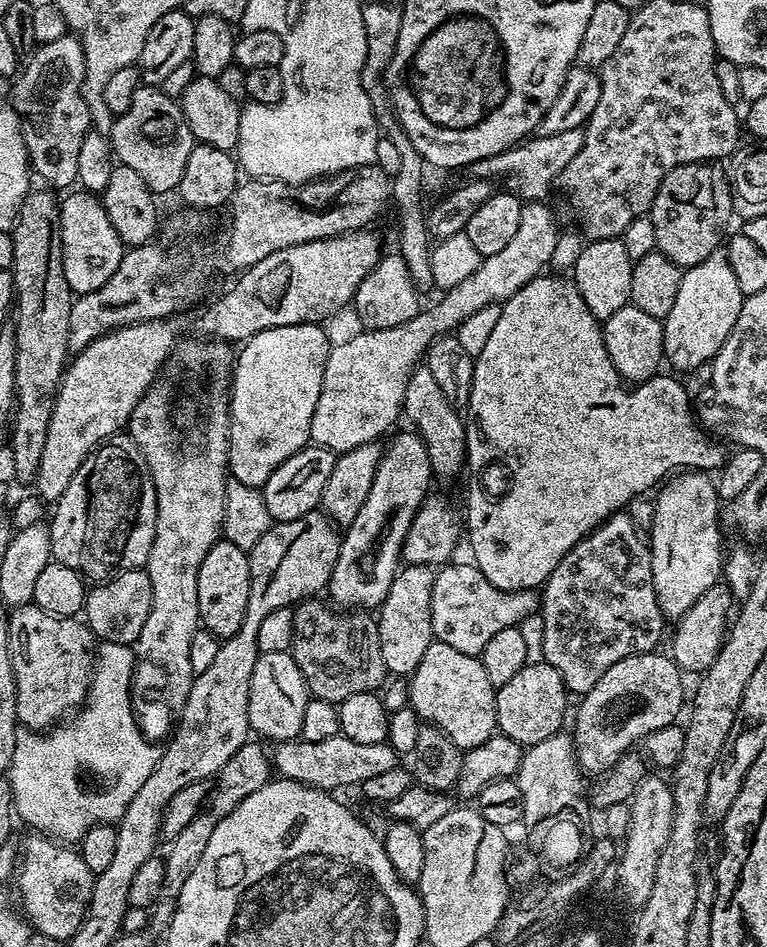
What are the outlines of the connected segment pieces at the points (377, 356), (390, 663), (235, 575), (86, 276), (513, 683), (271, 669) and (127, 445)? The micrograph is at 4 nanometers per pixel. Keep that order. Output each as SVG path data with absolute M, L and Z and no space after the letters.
M538 200L521 203L522 218L518 222L518 231L514 233L514 238L510 238L510 243L504 249L498 250L498 254L483 257L476 273L466 282L458 282L458 286L447 289L441 295L444 297L433 308L425 307L417 316L410 318L410 322L402 322L402 326L360 330L357 336L352 336L341 344L333 343L329 347L326 374L322 378L322 394L318 394L318 406L314 406L314 418L310 422L313 445L329 448L331 452L339 454L354 450L354 446L375 444L381 439L379 436L383 432L393 431L392 423L398 418L401 419L404 411L408 376L425 359L428 347L440 336L455 333L462 321L474 314L474 310L482 310L482 306L509 300L511 296L518 294L518 290L522 290L522 286L526 286L526 282L541 275L549 267L560 232L548 206Z
M404 564L390 582L390 590L378 609L378 642L382 646L382 662L385 673L396 678L408 678L414 670L418 670L418 662L422 662L422 654L431 646L434 639L430 626L430 594L434 590L436 572L426 564Z
M219 539L216 545L202 558L202 566L198 570L198 614L203 627L209 628L213 634L221 638L233 636L242 626L242 618L246 614L246 602L250 598L250 562L248 552L234 546L229 540Z
M72 190L65 196L68 197L60 200L60 237L66 282L73 294L98 290L98 286L102 286L102 282L108 281L110 274L118 270L118 262L122 262L126 245L118 238L118 230L110 226L110 218L99 195Z
M543 662L525 664L510 682L496 689L496 726L499 735L510 738L522 746L542 742L565 727L564 715L568 712L570 693L564 687L562 674L554 666Z
M291 651L282 654L266 654L262 652L254 662L254 674L250 674L250 706L248 707L248 726L265 741L279 742L294 740L302 730L302 713L306 710L306 702L310 693L302 678L302 670L298 670L298 662L294 662Z
M117 434L87 456L78 466L78 474L70 478L70 486L55 501L56 513L50 516L52 533L52 560L70 566L70 570L92 582L103 582L131 568L144 568L150 558L156 533L156 487L144 455L131 436Z

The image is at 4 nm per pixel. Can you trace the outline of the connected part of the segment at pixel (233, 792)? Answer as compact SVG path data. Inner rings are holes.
M249 742L234 750L234 755L226 761L226 766L222 766L222 770L217 772L211 781L208 797L198 810L198 814L173 840L167 841L168 853L163 853L162 856L164 862L162 890L160 897L150 909L150 924L153 929L155 927L160 930L167 929L169 922L172 921L178 894L182 894L182 886L186 878L190 878L190 870L198 866L198 858L202 858L202 850L206 850L206 845L214 834L214 826L218 826L218 822L222 822L222 818L226 818L226 814L230 814L230 810L234 810L234 806L242 802L242 798L254 794L254 790L262 790L262 786L266 786L269 780L273 779L274 769L269 749L267 747L264 749L265 745L260 744Z

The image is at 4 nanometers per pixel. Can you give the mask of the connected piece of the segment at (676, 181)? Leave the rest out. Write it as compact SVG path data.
M701 162L683 164L670 170L658 186L658 194L652 203L650 215L654 222L656 251L670 258L670 262L674 262L682 270L698 266L698 262L710 258L725 243L726 233L729 231L728 223L734 220L732 191L728 185L725 169L716 162Z

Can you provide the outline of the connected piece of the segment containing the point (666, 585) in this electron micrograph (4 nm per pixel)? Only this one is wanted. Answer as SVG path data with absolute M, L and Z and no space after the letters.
M684 470L673 475L655 493L654 503L653 526L650 531L654 594L665 621L675 622L721 579L722 501L716 495L716 485L711 475L699 470Z

